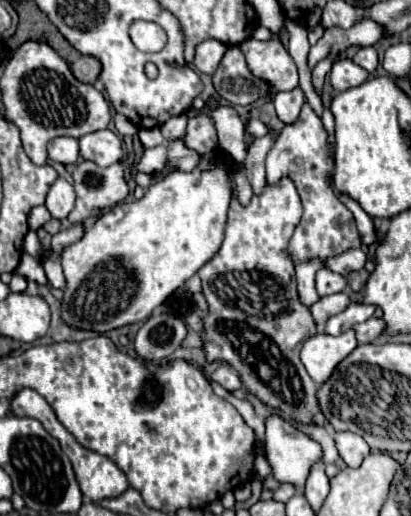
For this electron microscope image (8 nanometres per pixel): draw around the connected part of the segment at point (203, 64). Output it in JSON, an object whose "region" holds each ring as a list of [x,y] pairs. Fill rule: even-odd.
{"region":[[[205,40],[197,46],[197,54],[195,54],[195,62],[193,66],[199,70],[199,72],[205,72],[205,74],[213,74],[215,68],[219,66],[219,60],[223,58],[223,52],[221,52],[221,42],[217,40]]]}

